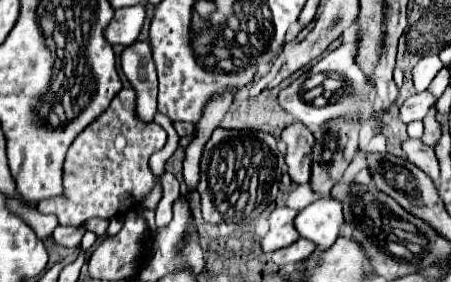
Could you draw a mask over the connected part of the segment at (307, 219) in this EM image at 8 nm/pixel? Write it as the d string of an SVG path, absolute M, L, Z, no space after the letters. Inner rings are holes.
M325 198L303 208L295 220L295 228L301 238L315 242L319 248L327 250L341 236L343 212L337 200Z

